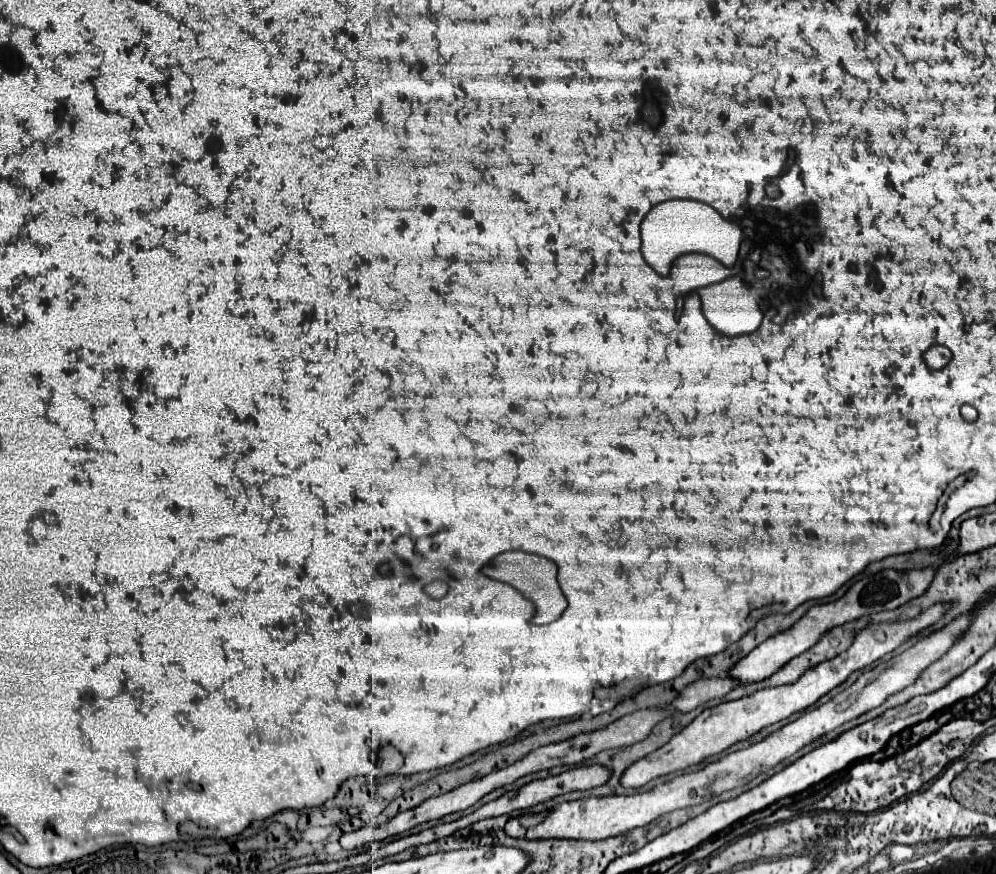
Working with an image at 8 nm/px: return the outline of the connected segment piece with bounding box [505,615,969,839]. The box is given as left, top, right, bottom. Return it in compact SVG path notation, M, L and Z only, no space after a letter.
M963 615L959 619L955 619L951 625L947 625L941 631L935 631L933 635L919 639L911 649L903 651L901 655L895 655L889 661L879 663L875 669L861 673L861 677L843 693L835 695L829 703L819 705L817 709L809 709L805 711L799 719L787 723L785 727L773 731L769 737L765 737L763 741L741 749L741 751L733 751L717 761L707 763L705 769L699 771L691 771L691 773L683 773L673 777L667 783L659 783L655 785L651 791L645 793L635 793L635 795L609 795L609 797L583 797L577 801L565 801L561 805L557 805L555 809L551 809L547 813L547 817L533 825L533 827L523 827L519 817L511 817L505 825L505 833L511 837L525 837L525 839L607 839L613 835L621 835L627 833L635 827L645 827L651 821L655 821L657 817L671 813L675 809L683 809L683 807L691 807L691 805L699 805L707 799L711 799L711 791L713 797L747 785L751 779L755 779L759 773L765 773L769 769L773 769L777 763L781 763L783 759L787 759L789 755L797 753L801 747L809 745L811 741L819 739L821 735L829 733L831 729L863 715L865 711L871 711L875 707L879 707L889 695L901 691L903 687L909 687L917 675L927 669L931 663L935 663L961 635L963 629L967 629L969 625L969 615Z

